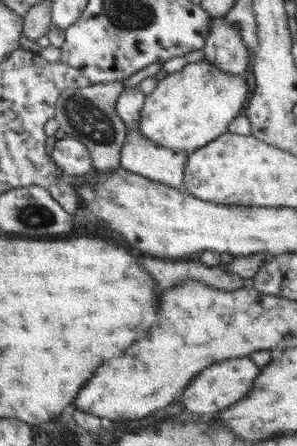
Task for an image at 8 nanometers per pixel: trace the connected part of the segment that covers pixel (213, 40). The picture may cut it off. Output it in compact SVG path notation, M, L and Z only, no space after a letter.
M214 18L203 44L204 60L228 75L244 74L247 68L248 53L237 33L223 18Z

